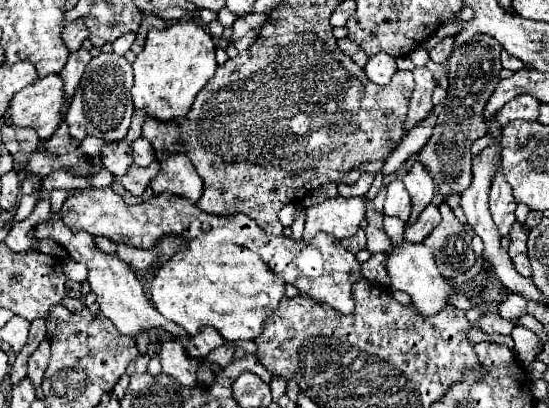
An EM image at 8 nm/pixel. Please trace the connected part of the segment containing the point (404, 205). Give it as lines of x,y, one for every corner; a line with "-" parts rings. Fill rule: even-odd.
393,180
387,186
385,214
387,216
399,216
403,222
407,222
411,216
411,196
401,180

